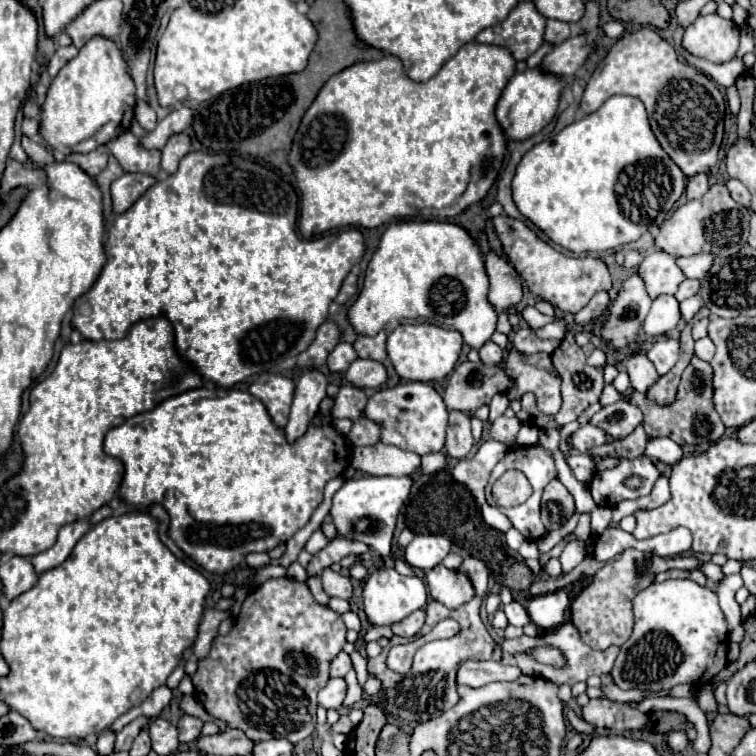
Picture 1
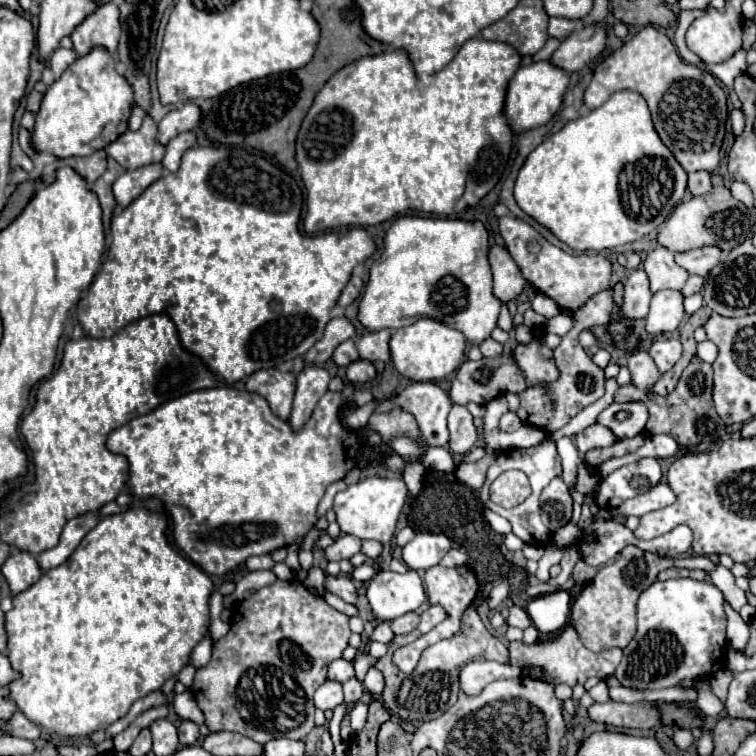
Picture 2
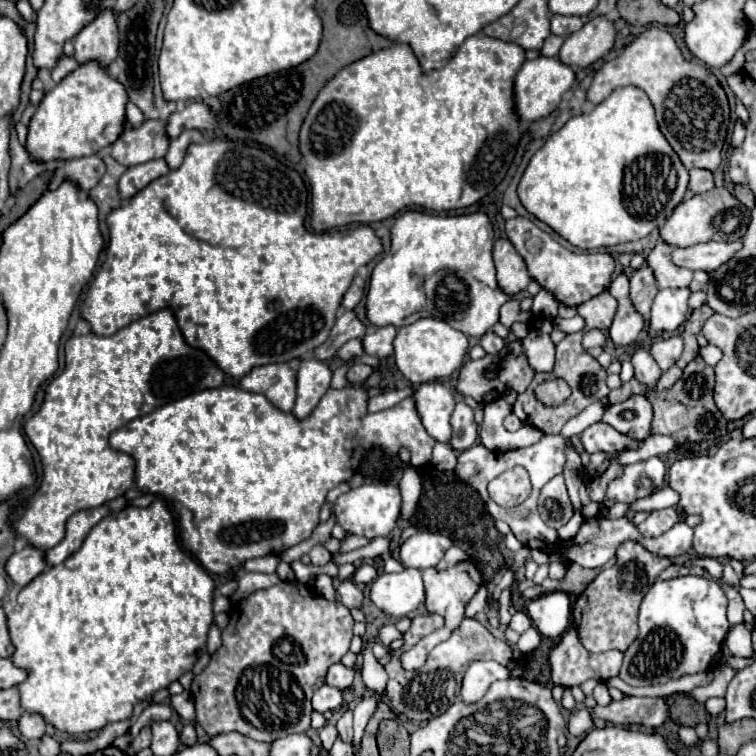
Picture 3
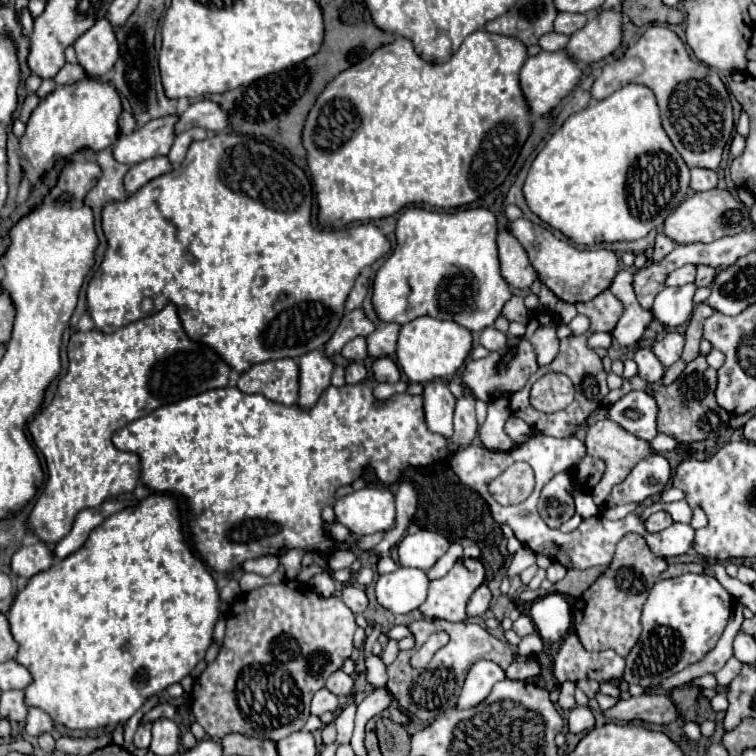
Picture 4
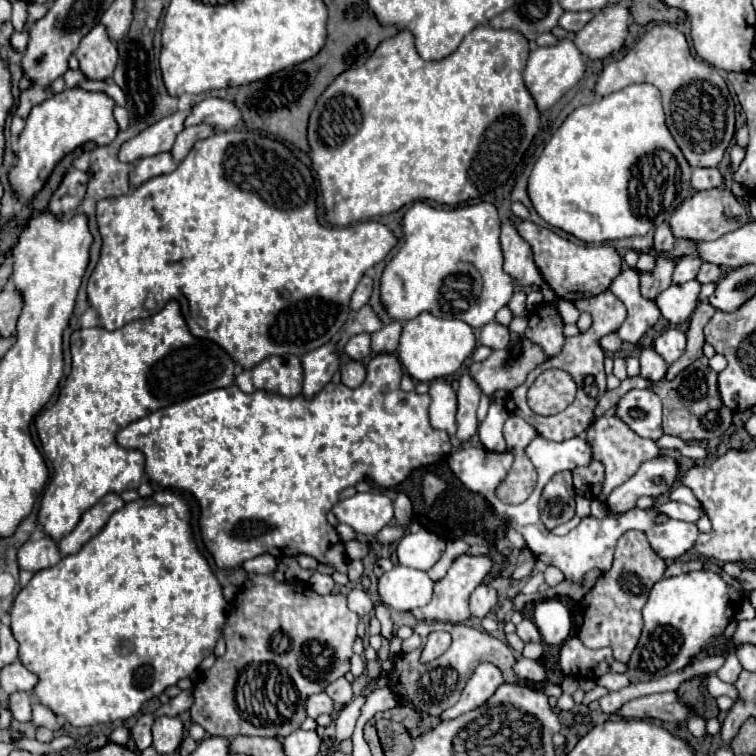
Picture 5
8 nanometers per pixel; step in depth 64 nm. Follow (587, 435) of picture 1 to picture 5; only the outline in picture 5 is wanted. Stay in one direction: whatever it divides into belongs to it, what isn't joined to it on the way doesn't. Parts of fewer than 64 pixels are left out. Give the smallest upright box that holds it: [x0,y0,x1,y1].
[588,416,660,502]

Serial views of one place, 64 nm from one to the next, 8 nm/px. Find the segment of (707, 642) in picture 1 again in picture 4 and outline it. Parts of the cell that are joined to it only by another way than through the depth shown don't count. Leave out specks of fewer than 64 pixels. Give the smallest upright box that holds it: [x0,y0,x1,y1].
[622,574,734,686]

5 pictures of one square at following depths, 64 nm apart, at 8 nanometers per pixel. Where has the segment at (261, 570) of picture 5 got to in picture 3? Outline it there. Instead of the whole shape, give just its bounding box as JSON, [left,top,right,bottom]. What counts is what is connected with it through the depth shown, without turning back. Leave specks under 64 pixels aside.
[244,556,278,572]

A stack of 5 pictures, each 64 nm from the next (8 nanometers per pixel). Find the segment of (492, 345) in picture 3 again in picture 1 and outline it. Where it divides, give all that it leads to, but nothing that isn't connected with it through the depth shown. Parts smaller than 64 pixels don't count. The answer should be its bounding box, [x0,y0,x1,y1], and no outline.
[478,342,504,364]

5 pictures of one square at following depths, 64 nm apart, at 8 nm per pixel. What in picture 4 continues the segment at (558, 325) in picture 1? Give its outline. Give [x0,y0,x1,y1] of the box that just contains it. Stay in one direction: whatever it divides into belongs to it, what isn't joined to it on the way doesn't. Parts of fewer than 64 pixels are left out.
[566,314,590,334]

